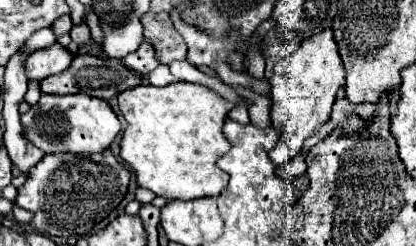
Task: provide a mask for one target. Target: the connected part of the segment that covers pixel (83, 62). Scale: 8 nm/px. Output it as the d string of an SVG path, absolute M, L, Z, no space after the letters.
M77 55L73 59L73 63L61 71L61 75L51 75L49 79L43 79L39 83L41 93L47 95L73 95L73 93L87 93L91 97L99 97L99 99L111 99L115 95L119 95L125 89L131 89L135 85L139 85L143 79L137 77L137 73L125 69L121 65L121 61L117 59L101 59L101 57L93 57L93 55Z

